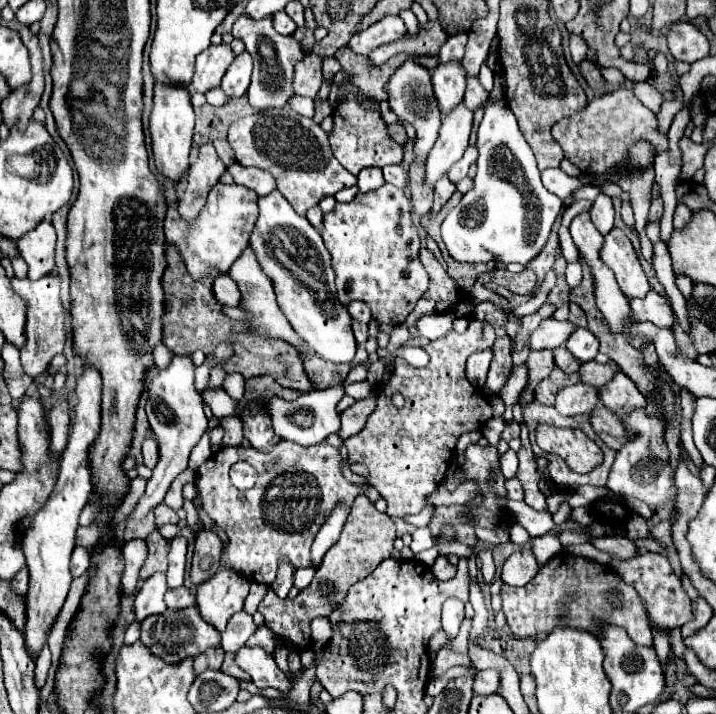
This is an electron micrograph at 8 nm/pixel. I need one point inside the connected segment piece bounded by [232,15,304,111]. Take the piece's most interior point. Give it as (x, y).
(274, 57)

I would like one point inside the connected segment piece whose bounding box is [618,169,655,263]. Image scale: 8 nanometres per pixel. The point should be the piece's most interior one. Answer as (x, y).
(639, 185)

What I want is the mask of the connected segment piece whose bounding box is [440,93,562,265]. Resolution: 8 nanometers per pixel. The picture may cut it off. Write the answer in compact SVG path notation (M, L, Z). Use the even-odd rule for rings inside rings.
M488 93L484 105L476 149L478 173L474 177L474 189L462 197L440 227L446 249L452 259L462 263L504 261L526 265L546 245L550 227L562 209L562 201L542 185L536 159L518 129L516 117L504 99L494 99L492 93ZM498 171L504 171L504 177Z

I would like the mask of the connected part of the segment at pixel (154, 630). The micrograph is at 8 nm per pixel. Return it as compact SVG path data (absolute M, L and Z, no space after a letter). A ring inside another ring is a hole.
M196 607L188 609L168 609L160 615L150 615L142 621L142 635L140 639L152 649L152 653L160 655L166 663L178 663L186 657L196 657L210 647L220 645L220 633L202 619Z

